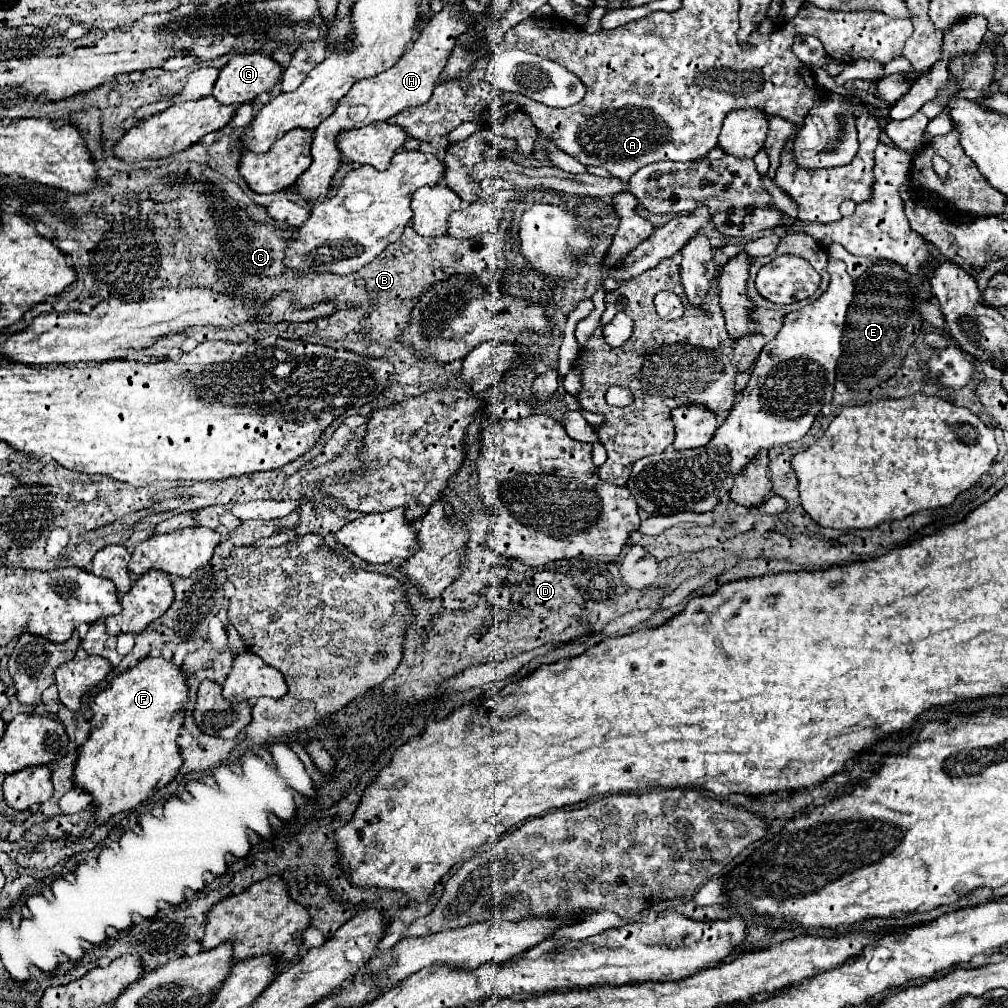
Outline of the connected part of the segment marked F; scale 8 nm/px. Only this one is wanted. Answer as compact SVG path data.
M146 657L136 667L118 673L110 687L100 691L90 703L94 717L90 719L90 737L78 749L78 761L74 767L74 787L80 787L92 797L94 823L106 823L112 815L122 811L132 811L144 799L152 797L158 789L166 787L182 767L182 757L178 749L178 729L184 721L184 703L188 701L186 677L172 661L164 657Z

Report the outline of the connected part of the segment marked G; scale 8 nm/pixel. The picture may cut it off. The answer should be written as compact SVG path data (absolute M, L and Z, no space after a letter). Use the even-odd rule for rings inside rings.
M238 53L228 61L226 67L220 69L212 95L224 105L250 103L250 101L254 101L256 95L268 93L280 79L280 75L282 75L282 65L278 61L274 61L272 57L266 57L262 53Z

